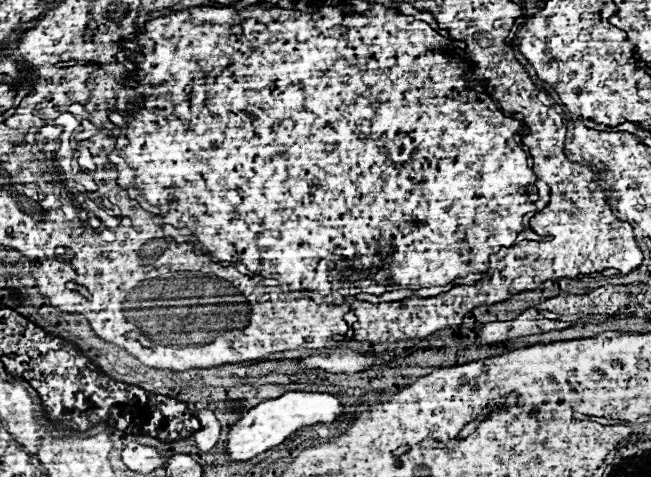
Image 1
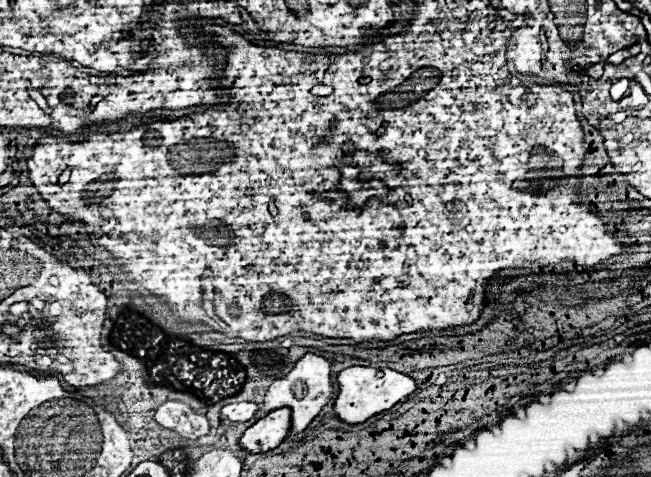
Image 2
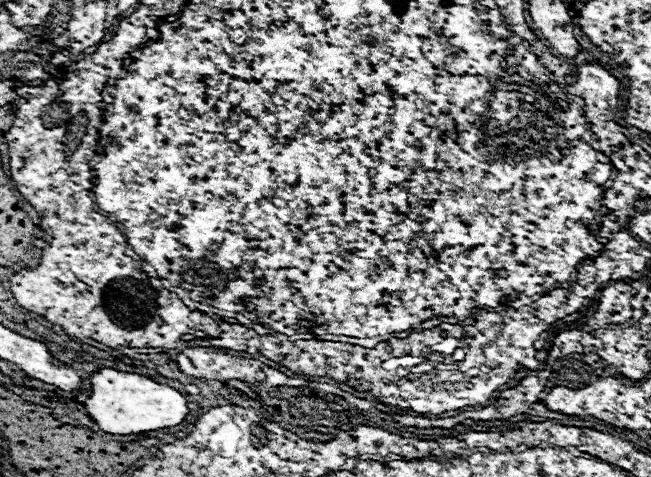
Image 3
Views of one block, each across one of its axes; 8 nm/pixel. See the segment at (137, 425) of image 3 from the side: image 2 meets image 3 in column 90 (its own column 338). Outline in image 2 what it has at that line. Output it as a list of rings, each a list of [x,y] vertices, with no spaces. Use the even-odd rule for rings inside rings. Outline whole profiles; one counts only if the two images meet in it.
[[[350,366],[338,374],[338,396],[334,400],[336,416],[346,424],[362,424],[364,420],[390,410],[396,402],[406,398],[416,390],[416,382],[390,368],[370,368],[370,366]]]

